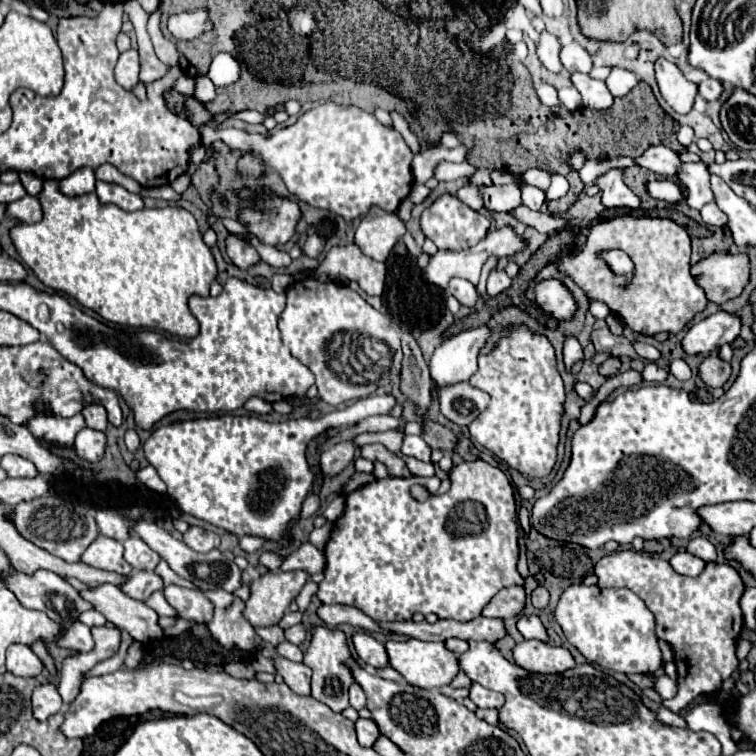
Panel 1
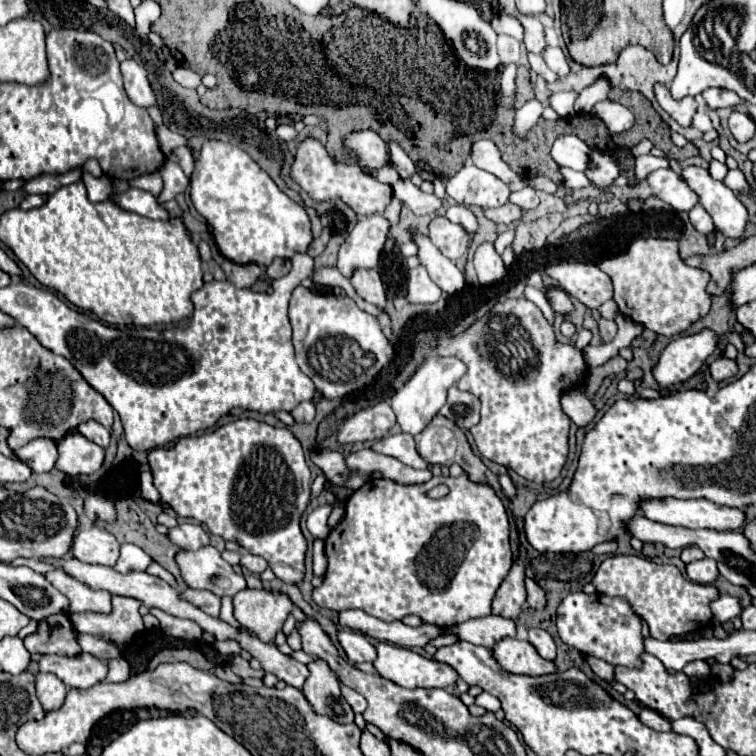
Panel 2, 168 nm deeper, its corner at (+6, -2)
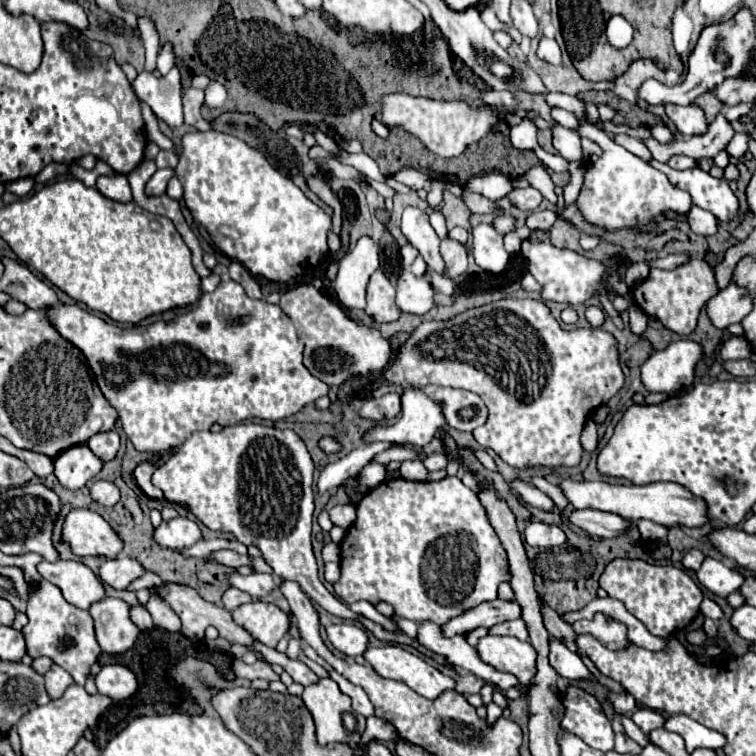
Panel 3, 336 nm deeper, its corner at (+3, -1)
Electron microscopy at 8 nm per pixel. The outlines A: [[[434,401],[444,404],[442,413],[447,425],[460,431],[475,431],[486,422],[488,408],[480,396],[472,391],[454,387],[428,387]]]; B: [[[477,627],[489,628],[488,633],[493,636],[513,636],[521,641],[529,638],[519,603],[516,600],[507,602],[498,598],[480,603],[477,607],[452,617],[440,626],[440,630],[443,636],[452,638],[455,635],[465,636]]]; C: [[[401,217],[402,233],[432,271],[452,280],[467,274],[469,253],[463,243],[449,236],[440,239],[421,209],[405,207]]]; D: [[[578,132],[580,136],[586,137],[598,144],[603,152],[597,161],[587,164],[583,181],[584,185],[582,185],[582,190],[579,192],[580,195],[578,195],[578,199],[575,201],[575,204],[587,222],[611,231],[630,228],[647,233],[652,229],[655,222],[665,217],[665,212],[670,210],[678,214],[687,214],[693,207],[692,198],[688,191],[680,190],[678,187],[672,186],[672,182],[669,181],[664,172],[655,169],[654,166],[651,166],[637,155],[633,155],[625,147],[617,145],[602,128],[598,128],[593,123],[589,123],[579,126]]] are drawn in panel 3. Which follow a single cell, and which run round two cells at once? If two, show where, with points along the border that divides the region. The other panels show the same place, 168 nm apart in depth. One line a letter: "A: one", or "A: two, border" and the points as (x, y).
A: one
B: two, border (520, 618), (503, 620), (489, 628)
C: two, border (441, 239), (438, 252), (444, 261), (444, 271), (448, 277)
D: one

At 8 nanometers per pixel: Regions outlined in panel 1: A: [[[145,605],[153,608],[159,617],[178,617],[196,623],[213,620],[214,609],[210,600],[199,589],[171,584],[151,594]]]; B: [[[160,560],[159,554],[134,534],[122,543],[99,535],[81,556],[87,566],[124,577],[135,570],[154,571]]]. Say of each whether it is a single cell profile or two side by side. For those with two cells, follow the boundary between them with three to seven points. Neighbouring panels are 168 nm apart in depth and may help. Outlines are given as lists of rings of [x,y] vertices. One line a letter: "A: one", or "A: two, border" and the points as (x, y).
A: two, border (162, 590), (164, 599), (175, 610), (176, 616)
B: two, border (122, 543), (123, 557), (133, 570)

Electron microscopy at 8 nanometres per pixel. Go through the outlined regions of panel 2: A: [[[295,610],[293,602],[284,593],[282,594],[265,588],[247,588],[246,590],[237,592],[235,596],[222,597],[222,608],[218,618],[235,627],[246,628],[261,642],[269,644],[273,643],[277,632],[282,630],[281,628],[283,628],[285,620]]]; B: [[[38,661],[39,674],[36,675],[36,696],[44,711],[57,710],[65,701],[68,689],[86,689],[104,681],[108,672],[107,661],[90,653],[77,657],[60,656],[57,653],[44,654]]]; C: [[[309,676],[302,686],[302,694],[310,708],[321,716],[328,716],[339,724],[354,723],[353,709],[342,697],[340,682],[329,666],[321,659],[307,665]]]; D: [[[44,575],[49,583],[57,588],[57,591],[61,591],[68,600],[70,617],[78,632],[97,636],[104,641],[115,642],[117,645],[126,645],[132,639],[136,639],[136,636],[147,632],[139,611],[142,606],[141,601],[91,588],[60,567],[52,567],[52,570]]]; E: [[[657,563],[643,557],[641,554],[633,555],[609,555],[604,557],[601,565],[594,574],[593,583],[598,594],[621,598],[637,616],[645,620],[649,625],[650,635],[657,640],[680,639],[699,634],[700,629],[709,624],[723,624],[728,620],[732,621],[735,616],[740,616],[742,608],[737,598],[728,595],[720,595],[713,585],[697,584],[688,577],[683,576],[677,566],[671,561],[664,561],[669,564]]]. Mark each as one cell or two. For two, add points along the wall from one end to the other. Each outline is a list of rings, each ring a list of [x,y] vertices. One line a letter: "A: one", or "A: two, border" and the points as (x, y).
A: two, border (232, 597), (232, 615), (240, 626)
B: two, border (39, 673), (53, 673), (68, 688)
C: one
D: two, border (112, 595), (111, 607), (107, 612), (80, 611), (70, 613)
E: two, border (719, 595), (708, 605), (712, 615), (712, 622)

